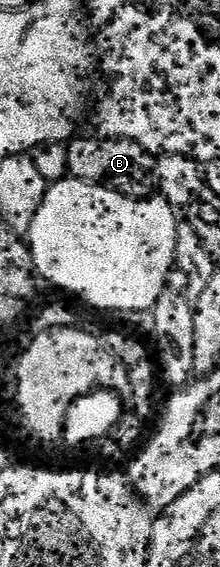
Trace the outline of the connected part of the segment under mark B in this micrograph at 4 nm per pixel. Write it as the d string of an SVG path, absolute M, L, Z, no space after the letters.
M74 137L67 144L67 165L72 178L111 189L132 199L147 199L157 191L157 159L135 141Z

